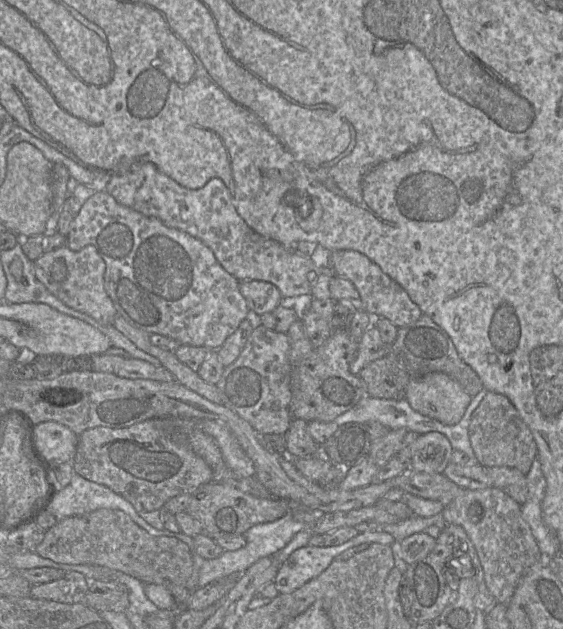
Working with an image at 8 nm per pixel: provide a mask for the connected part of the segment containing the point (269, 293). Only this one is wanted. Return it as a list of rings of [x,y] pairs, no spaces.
[[[239,281],[239,290],[249,310],[258,316],[273,311],[283,299],[279,289],[266,281]]]

